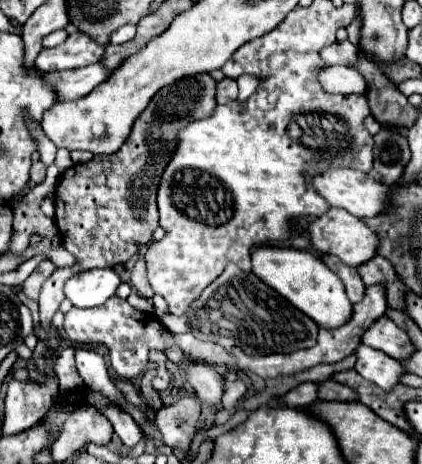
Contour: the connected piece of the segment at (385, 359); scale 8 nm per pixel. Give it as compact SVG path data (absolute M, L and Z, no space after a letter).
M360 343L354 353L356 353L354 369L364 379L368 379L370 383L376 383L384 391L390 391L398 383L398 377L404 373L404 367L396 359L392 359L386 353L380 353L364 343Z

